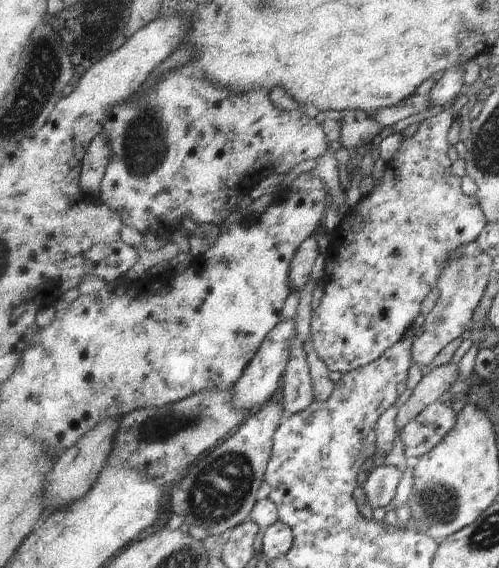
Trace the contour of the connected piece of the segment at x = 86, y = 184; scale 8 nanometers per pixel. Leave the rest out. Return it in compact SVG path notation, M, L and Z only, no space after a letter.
M103 133L99 134L87 149L82 165L81 183L87 193L99 197L100 185L107 166L111 163L112 155L110 141Z

